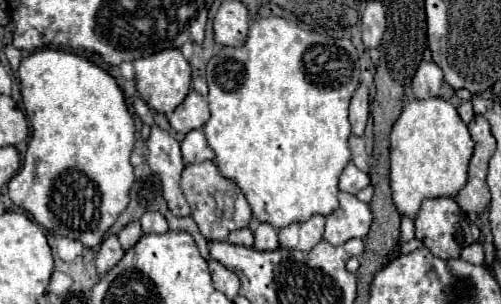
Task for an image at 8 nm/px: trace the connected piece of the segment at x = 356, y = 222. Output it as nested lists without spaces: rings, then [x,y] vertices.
[[[339,193],[339,207],[327,217],[325,239],[331,245],[341,245],[349,239],[365,239],[371,227],[371,209],[351,193]]]

